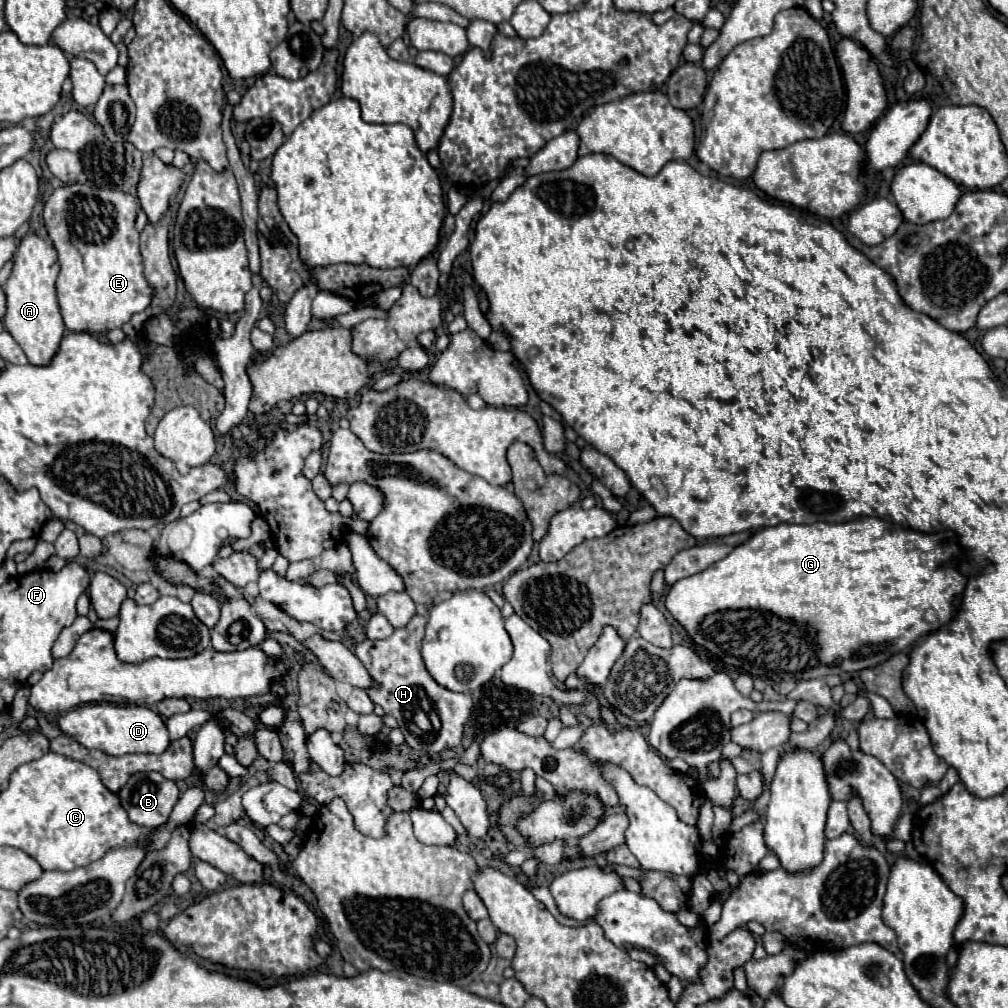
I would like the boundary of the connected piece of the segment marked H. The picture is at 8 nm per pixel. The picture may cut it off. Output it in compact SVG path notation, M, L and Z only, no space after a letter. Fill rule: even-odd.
M414 615L406 627L396 629L388 639L360 641L354 645L352 653L362 661L372 681L376 681L376 687L366 689L368 697L372 699L372 703L380 705L386 713L390 713L398 721L398 727L406 743L414 751L454 749L456 745L460 745L464 737L464 723L468 721L472 711L472 697L468 693L448 693L448 689L438 685L432 679L432 675L426 671L422 655L420 655L424 627L426 627L426 617ZM416 715L428 717L432 727L430 729L420 727L414 721L418 719Z

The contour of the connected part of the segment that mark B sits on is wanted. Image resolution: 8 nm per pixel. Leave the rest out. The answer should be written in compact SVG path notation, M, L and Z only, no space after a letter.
M152 771L132 775L118 791L118 797L130 821L146 829L156 829L168 821L180 793L174 781Z

